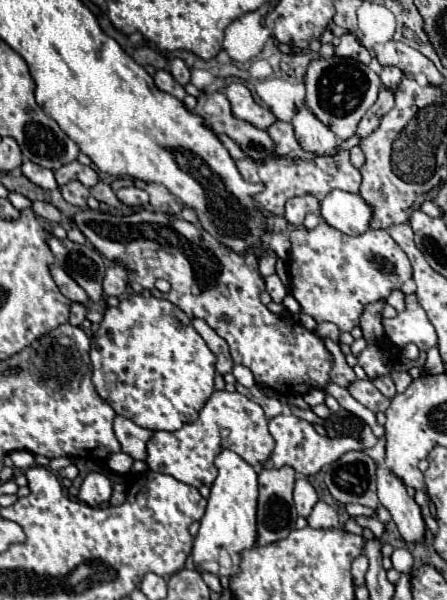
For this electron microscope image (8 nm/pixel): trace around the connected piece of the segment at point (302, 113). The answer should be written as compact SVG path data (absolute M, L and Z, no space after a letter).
M309 108L299 110L293 116L291 124L295 128L297 142L301 144L301 148L305 152L311 152L311 154L317 154L317 156L335 156L337 154L339 140L335 138L335 134L323 122L319 122L311 114Z

